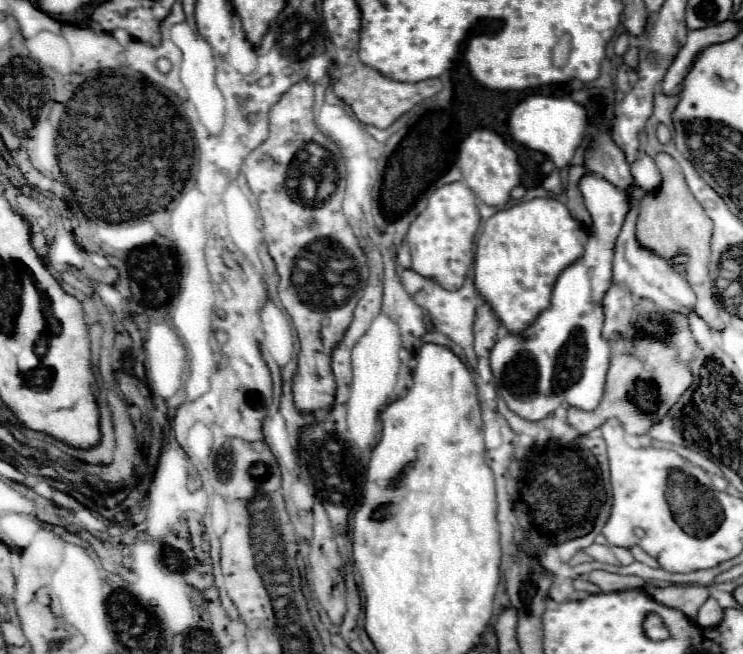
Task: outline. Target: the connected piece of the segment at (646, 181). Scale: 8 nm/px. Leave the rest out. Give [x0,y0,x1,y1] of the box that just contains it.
[631,154,661,194]

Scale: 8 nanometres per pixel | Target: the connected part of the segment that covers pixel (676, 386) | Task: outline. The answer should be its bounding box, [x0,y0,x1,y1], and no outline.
[567,312,697,434]

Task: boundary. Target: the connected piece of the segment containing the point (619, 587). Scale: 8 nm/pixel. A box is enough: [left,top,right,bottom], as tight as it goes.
[587,572,645,592]

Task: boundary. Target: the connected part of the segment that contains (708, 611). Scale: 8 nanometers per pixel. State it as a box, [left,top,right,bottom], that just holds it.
[697,598,719,628]

